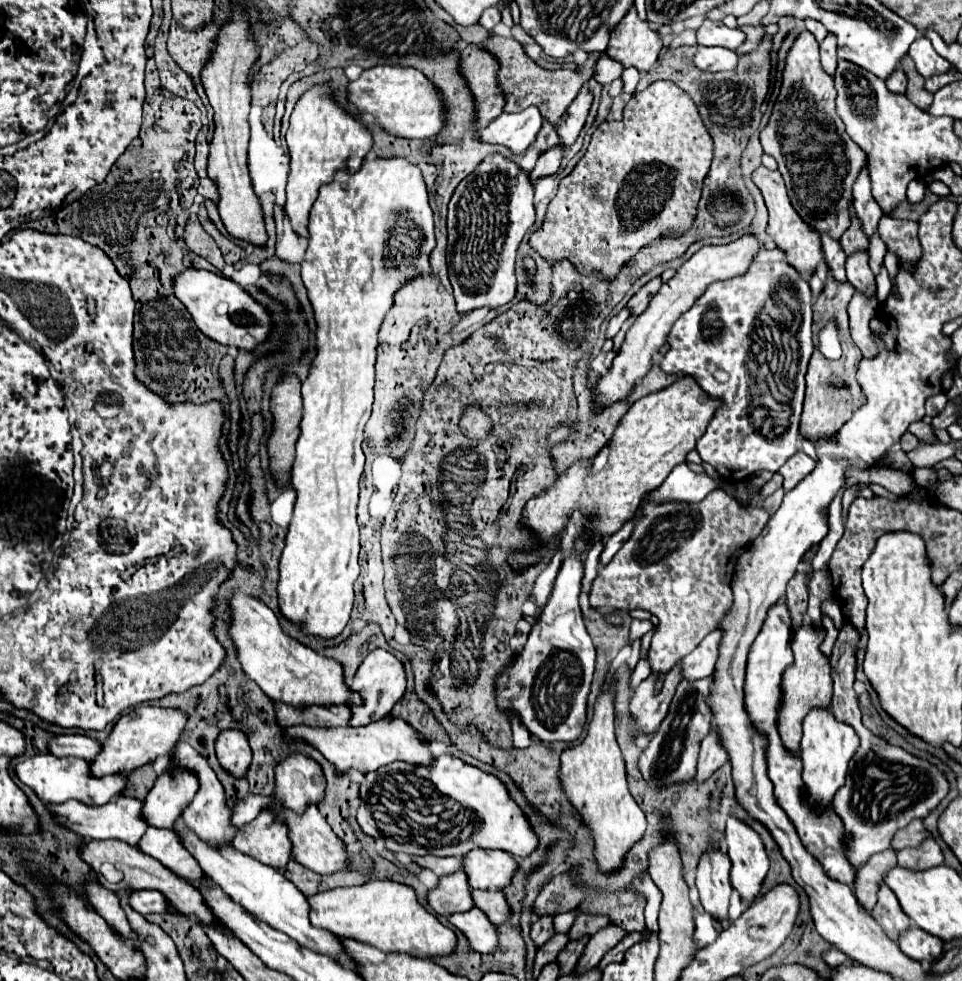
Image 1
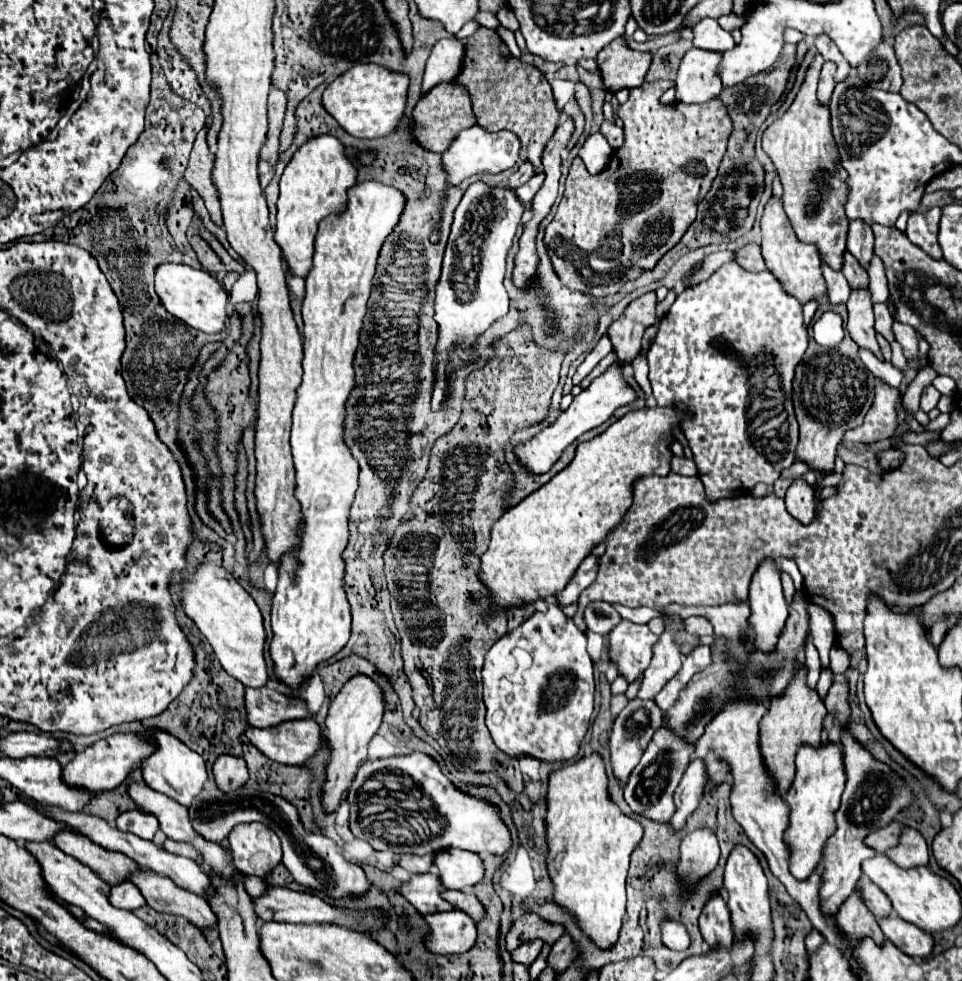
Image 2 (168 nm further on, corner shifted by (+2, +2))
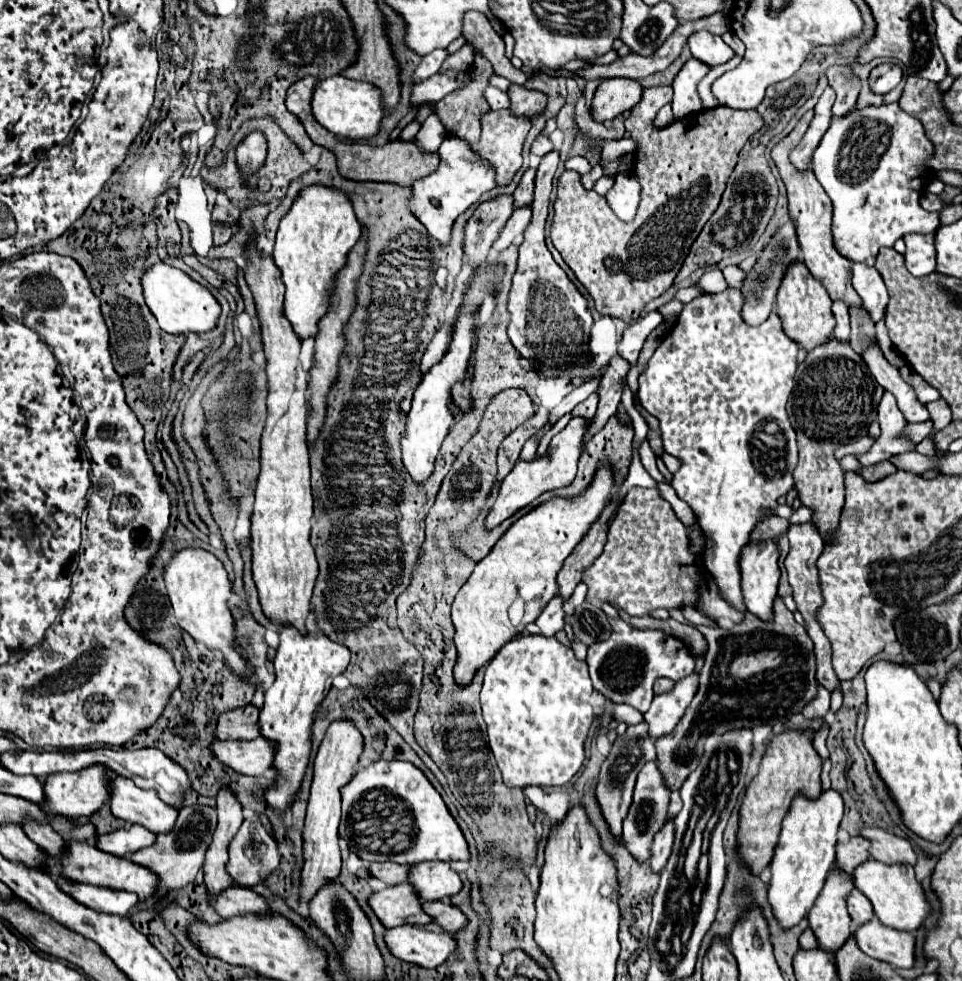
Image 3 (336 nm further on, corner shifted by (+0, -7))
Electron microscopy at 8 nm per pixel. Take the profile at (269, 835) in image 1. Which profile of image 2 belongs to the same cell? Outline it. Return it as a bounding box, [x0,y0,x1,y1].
[228,823,282,877]

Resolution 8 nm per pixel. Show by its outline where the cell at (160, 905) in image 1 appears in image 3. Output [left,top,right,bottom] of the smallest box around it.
[58,878,138,916]

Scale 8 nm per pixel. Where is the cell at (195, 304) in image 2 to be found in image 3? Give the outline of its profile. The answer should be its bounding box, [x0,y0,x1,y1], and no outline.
[142,262,220,334]

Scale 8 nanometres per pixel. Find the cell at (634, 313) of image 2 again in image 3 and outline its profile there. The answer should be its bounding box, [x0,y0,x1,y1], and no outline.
[584,354,630,440]

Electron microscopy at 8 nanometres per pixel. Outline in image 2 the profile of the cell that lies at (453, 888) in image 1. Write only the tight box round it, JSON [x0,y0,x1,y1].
[398,873,452,915]

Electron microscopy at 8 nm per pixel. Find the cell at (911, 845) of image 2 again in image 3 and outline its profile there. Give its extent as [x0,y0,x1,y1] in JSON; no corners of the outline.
[862,828,918,866]

